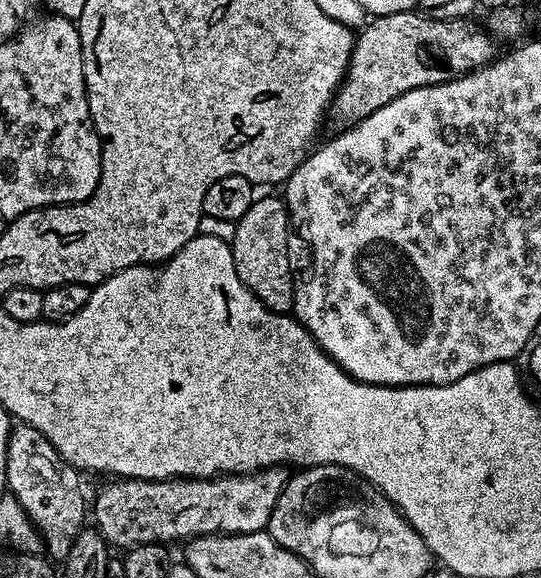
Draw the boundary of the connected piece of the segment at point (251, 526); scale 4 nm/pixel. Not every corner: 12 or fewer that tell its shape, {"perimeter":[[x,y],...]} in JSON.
{"perimeter":[[277,465],[111,480],[93,526],[111,548],[266,531]]}

